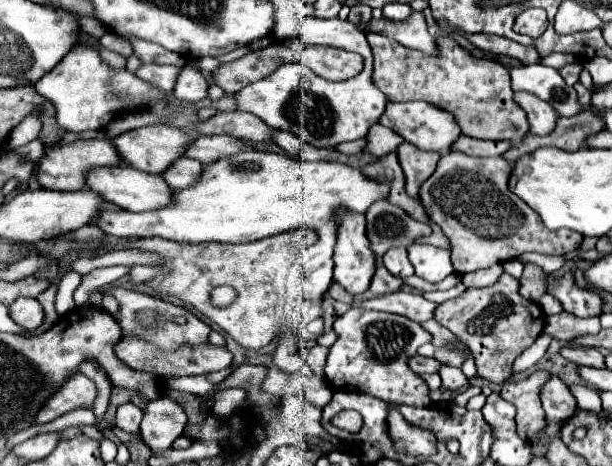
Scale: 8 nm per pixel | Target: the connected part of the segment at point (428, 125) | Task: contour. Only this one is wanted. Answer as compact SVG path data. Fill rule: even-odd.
M388 102L384 116L380 116L380 124L394 130L396 134L400 134L406 142L414 144L420 150L432 150L438 154L446 154L450 144L456 140L456 136L460 136L460 128L456 126L452 114L438 110L436 106L428 104L428 102Z

